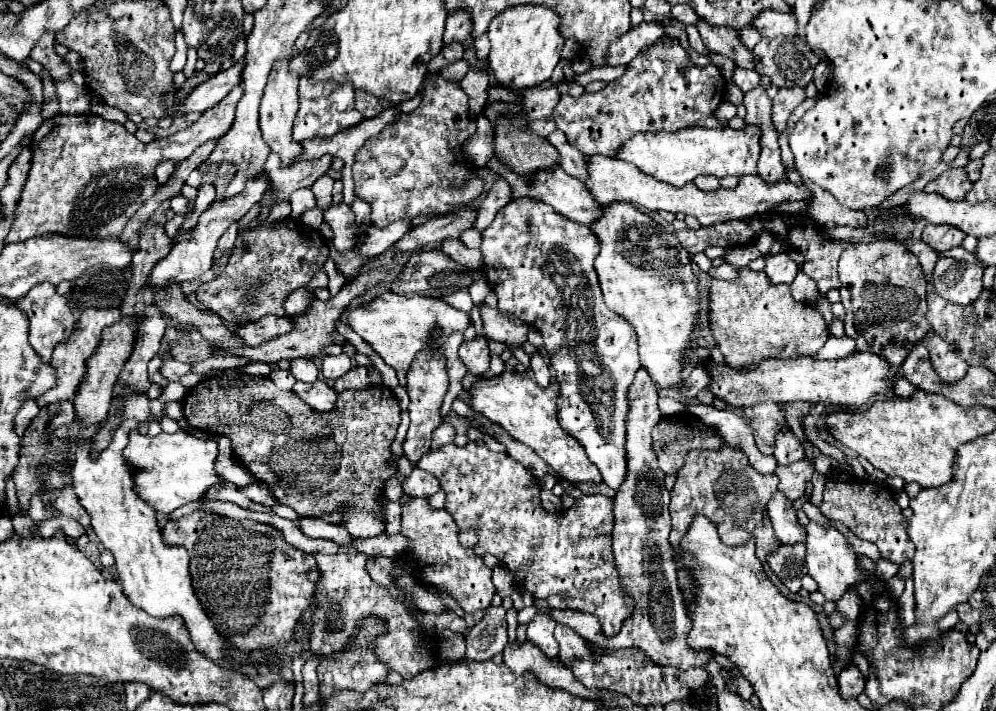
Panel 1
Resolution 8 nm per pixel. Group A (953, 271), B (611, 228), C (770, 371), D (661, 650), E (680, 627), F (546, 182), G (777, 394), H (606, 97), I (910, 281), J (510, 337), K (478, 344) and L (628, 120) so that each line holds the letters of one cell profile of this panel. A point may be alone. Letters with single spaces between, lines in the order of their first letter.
A
B
C G
D E
F
H L
I
J
K

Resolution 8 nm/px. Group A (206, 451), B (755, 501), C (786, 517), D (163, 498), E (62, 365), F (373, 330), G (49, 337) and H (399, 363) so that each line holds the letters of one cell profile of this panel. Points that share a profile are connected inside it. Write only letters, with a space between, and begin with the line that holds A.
A D
B
C
E
F H
G

